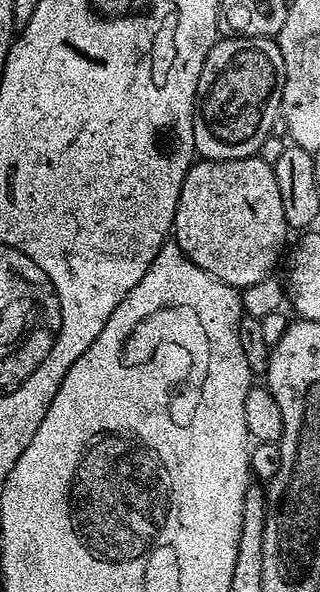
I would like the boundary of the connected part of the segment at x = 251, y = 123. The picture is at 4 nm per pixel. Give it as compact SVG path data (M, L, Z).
M223 36L208 51L198 80L198 99L194 114L194 151L208 161L231 161L252 157L258 148L275 132L274 121L279 120L284 91L284 55L280 55L277 40L268 37Z

